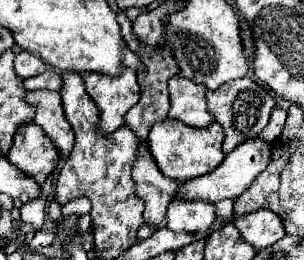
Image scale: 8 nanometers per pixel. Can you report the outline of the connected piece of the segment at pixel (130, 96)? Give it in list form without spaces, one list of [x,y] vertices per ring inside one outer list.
[[[123,68],[119,78],[111,78],[105,74],[83,72],[83,82],[87,94],[99,108],[99,134],[111,134],[123,126],[123,116],[131,106],[139,102],[139,82],[137,74],[131,68]]]

